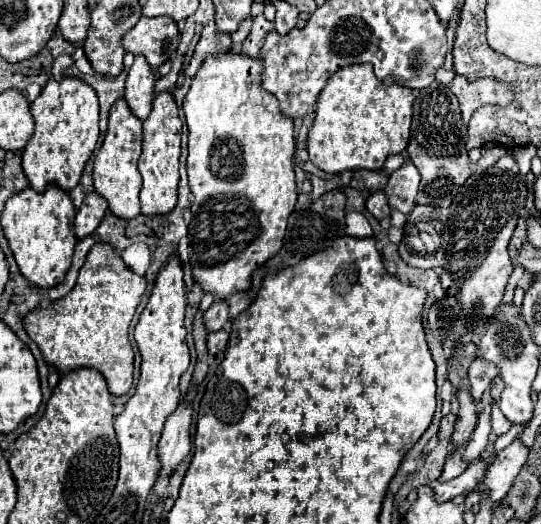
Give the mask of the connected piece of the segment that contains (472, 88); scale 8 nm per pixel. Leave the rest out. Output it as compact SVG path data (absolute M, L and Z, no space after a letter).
M455 75L453 83L451 83L451 91L459 99L465 125L469 123L473 111L477 111L479 107L483 107L487 103L499 103L499 105L511 103L511 91L501 83L495 83L493 79L469 81L461 75Z

